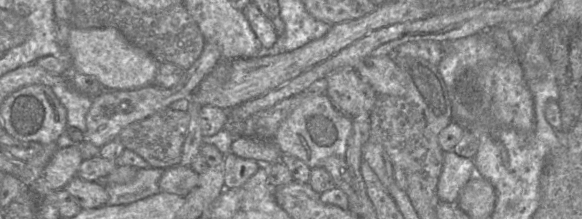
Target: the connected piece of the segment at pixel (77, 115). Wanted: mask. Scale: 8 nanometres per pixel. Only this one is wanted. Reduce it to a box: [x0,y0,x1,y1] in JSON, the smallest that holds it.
[52,84,92,134]

